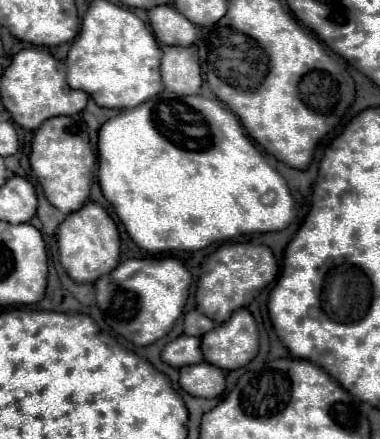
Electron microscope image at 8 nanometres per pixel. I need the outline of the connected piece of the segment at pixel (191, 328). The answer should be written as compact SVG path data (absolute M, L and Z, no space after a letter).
M192 310L184 316L184 334L188 336L202 336L212 328L214 328L214 322L204 314L200 314L198 310Z

